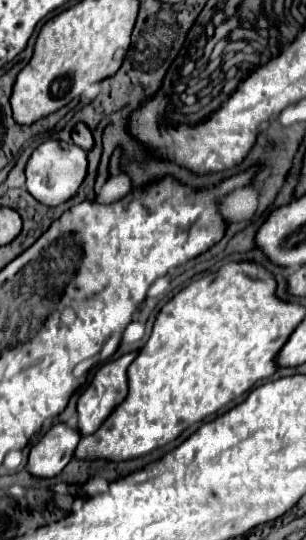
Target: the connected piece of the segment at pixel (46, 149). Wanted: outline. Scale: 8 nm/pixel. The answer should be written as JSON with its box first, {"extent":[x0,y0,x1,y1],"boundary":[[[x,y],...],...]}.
{"extent":[27,140,87,208],"boundary":[[[59,140],[43,142],[31,154],[31,158],[27,162],[27,190],[29,190],[29,194],[35,200],[39,200],[41,204],[51,206],[51,208],[73,198],[77,194],[77,190],[81,188],[85,176],[87,176],[87,154],[79,146],[59,142]]]}

